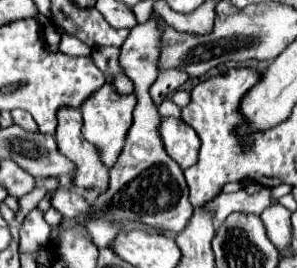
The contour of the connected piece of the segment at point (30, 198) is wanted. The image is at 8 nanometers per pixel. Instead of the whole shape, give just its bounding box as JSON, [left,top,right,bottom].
[16,187,47,223]

